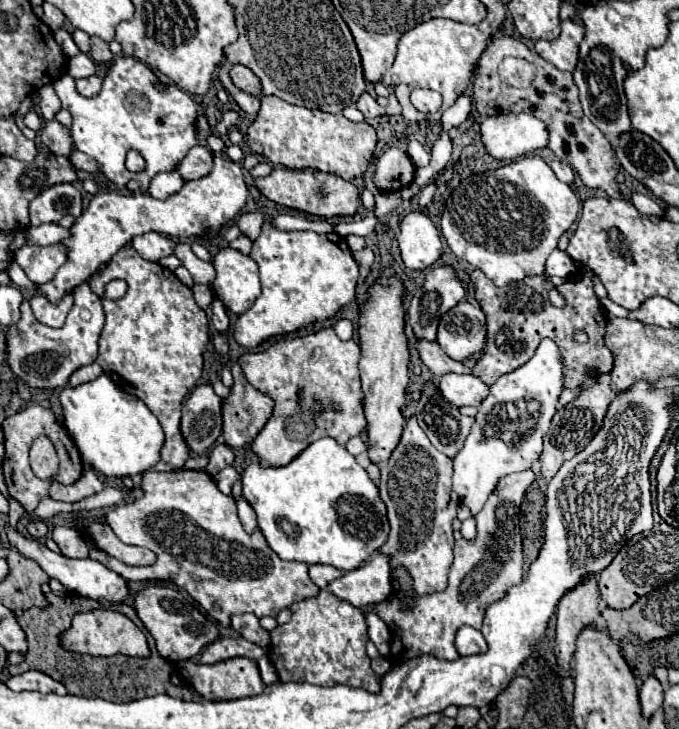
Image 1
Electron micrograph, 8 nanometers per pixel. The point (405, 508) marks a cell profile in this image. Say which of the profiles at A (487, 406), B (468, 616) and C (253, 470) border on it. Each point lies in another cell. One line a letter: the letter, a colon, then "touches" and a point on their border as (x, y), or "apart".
A: touches (451, 482)
B: touches (412, 582)
C: touches (386, 517)

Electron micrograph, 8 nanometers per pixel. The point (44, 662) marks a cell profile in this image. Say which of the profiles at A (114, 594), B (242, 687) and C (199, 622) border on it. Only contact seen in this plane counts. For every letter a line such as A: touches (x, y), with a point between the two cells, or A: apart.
A: touches (95, 599)
B: touches (190, 688)
C: touches (152, 636)

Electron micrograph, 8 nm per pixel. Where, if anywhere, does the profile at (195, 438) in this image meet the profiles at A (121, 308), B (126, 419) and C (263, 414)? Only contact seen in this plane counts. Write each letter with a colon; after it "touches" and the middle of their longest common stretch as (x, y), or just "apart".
A: touches (180, 420)
B: apart
C: touches (221, 419)

